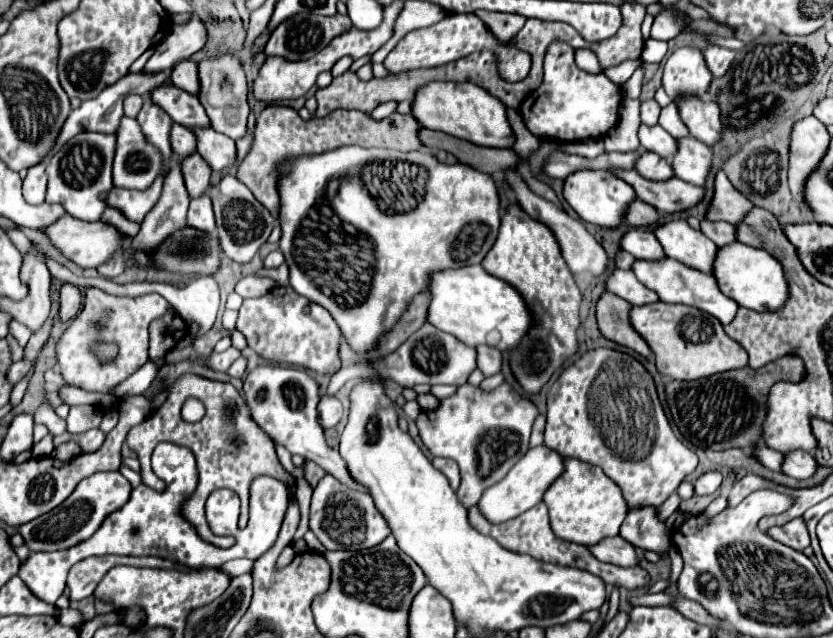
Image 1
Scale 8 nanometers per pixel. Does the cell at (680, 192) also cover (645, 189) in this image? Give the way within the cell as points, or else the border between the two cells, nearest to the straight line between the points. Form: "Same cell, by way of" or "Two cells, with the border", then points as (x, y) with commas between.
Same cell, by way of (645, 188)

